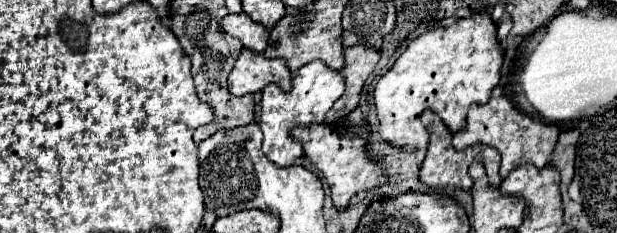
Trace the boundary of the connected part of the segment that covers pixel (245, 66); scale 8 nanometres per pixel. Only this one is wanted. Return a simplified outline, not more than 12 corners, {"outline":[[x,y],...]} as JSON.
{"outline":[[242,49],[228,75],[232,95],[278,83],[292,89],[284,59]]}

